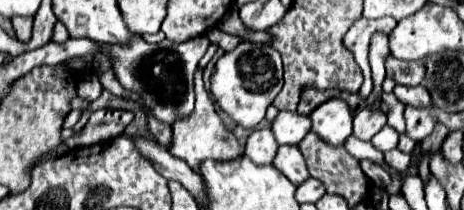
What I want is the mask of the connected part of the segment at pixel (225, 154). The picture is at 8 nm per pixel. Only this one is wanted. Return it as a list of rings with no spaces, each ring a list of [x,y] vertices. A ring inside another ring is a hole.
[[[197,68],[195,72],[195,112],[187,118],[187,122],[175,122],[173,124],[173,144],[171,144],[171,154],[177,158],[183,158],[189,166],[197,168],[203,160],[237,160],[243,156],[243,146],[237,142],[237,138],[225,130],[223,122],[217,116],[217,110],[210,101],[209,93],[201,80],[203,70]]]

